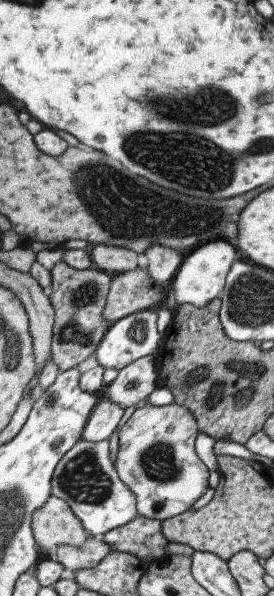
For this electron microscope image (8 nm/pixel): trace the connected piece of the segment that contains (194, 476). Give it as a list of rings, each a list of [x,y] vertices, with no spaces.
[[[148,403],[136,408],[120,428],[115,470],[136,496],[139,515],[160,522],[168,520],[190,510],[208,491],[209,469],[194,450],[199,431],[194,414],[174,403],[160,407]]]

